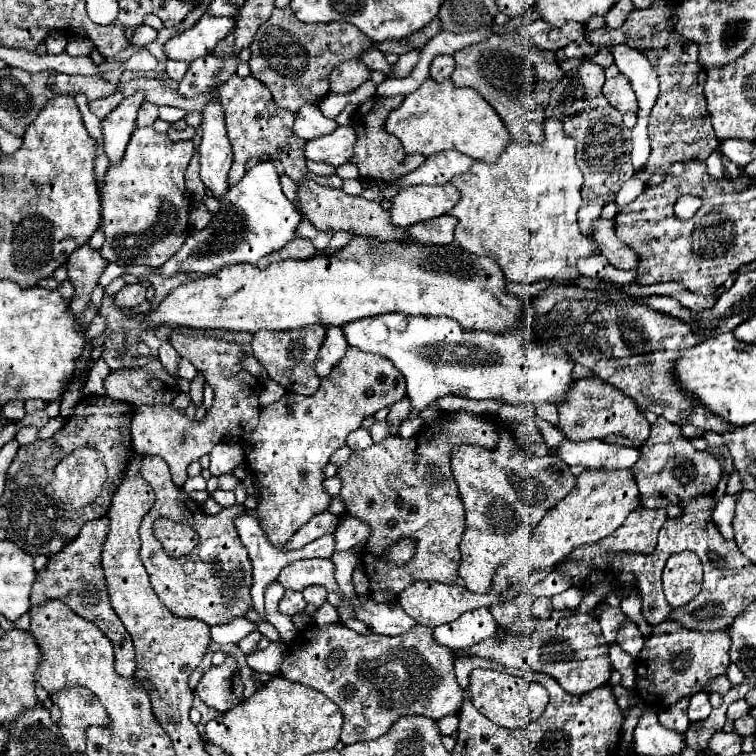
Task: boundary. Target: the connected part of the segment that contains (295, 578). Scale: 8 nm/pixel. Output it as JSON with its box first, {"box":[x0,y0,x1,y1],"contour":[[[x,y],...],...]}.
{"box":[277,558,341,608],"contour":[[[331,558],[295,560],[281,570],[277,582],[283,588],[291,588],[291,590],[303,590],[307,586],[323,586],[327,590],[327,602],[337,608],[341,604],[341,594],[333,572],[335,566]]]}

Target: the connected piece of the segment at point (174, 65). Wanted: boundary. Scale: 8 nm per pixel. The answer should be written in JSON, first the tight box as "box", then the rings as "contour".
{"box":[165,60,187,80],"contour":[[[167,60],[167,68],[165,68],[165,74],[173,80],[181,80],[183,78],[183,72],[187,70],[187,64],[185,62],[175,62],[175,60]]]}

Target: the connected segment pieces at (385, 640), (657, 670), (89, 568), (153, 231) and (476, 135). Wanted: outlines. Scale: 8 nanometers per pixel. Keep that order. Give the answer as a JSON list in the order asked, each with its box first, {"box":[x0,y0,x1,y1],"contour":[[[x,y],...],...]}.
[{"box":[281,622,465,744],"contour":[[[341,622],[317,628],[311,626],[287,646],[285,660],[281,664],[281,676],[305,684],[323,692],[329,700],[333,700],[345,714],[345,724],[341,732],[343,744],[355,744],[361,740],[375,740],[383,736],[391,724],[405,714],[423,714],[433,720],[439,720],[449,714],[457,714],[463,700],[465,690],[459,686],[453,672],[453,650],[447,646],[439,646],[431,638],[431,628],[419,626],[403,636],[381,636],[381,634],[357,634],[355,630],[343,626]]]},{"box":[635,618,729,710],"contour":[[[673,618],[663,620],[659,626],[653,626],[651,636],[643,638],[643,650],[635,660],[637,698],[649,704],[653,710],[663,710],[683,696],[701,692],[709,678],[725,674],[725,668],[729,664],[727,648],[729,636],[725,630],[699,632],[681,626]]]},{"box":[31,516,136,678],"contour":[[[107,516],[91,520],[83,526],[83,530],[79,532],[77,538],[73,538],[67,546],[63,546],[61,552],[51,556],[49,564],[37,572],[37,578],[35,578],[33,590],[31,590],[31,604],[39,604],[49,598],[57,598],[57,600],[63,600],[69,608],[73,608],[85,620],[95,622],[107,634],[107,638],[113,642],[115,670],[119,670],[121,676],[131,678],[136,670],[133,640],[131,640],[129,632],[125,630],[125,626],[121,624],[119,616],[113,612],[113,606],[109,604],[107,582],[105,582],[103,566],[101,566],[101,552],[103,552],[105,540],[107,540],[107,532],[109,532]]]},{"box":[101,126,193,266],"contour":[[[149,126],[135,128],[121,164],[109,166],[105,176],[105,188],[103,188],[105,244],[101,248],[103,258],[107,258],[109,262],[119,262],[121,266],[127,266],[127,264],[161,266],[167,262],[167,258],[173,256],[173,252],[179,250],[189,230],[187,214],[191,208],[191,200],[187,196],[183,176],[191,156],[193,156],[193,146],[189,140],[173,142],[167,138],[167,134],[159,134]]]},{"box":[387,78,511,162],"contour":[[[427,78],[415,92],[407,94],[403,104],[389,112],[387,132],[403,142],[407,154],[431,156],[441,150],[459,150],[481,162],[495,162],[511,142],[499,114],[473,88],[459,88],[449,78],[435,82]]]}]

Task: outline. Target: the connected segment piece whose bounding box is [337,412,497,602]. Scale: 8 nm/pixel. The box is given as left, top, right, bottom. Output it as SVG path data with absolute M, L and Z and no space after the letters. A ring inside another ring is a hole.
M457 412L447 430L439 440L429 444L423 434L411 438L387 436L379 444L365 450L353 452L349 460L337 470L341 478L339 498L345 504L349 516L365 522L371 528L369 544L361 554L361 564L371 584L371 600L391 602L397 600L399 592L417 580L435 580L443 584L453 584L459 568L459 540L465 528L465 510L453 480L449 450L451 444L467 440L469 444L479 444L483 448L493 448L497 444L495 426L473 412ZM399 538L415 538L417 554L407 566L393 566L381 560L381 554L391 542Z

